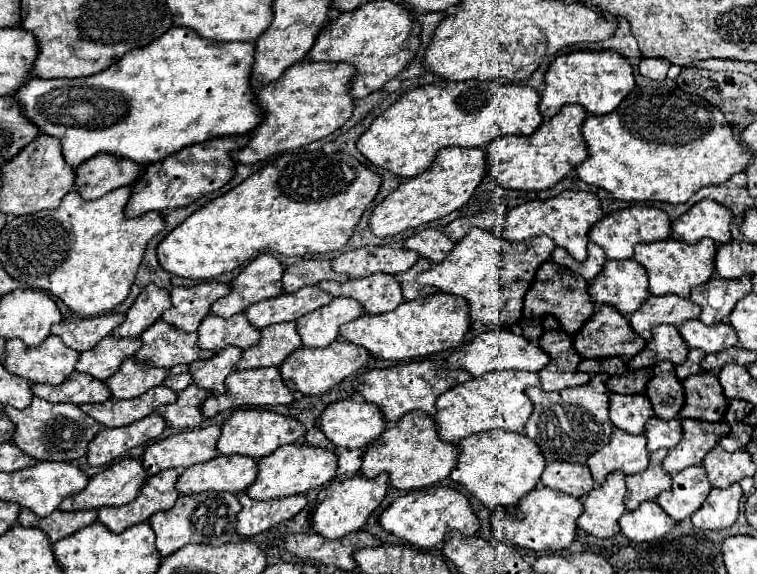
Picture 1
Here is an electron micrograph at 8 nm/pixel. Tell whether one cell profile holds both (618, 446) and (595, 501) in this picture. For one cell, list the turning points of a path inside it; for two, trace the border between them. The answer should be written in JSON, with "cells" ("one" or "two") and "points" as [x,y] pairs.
{"cells":"two","points":[[597,485],[603,483],[603,481],[605,481],[605,479],[609,476],[609,473],[622,471],[623,473],[626,473],[626,476]]}

